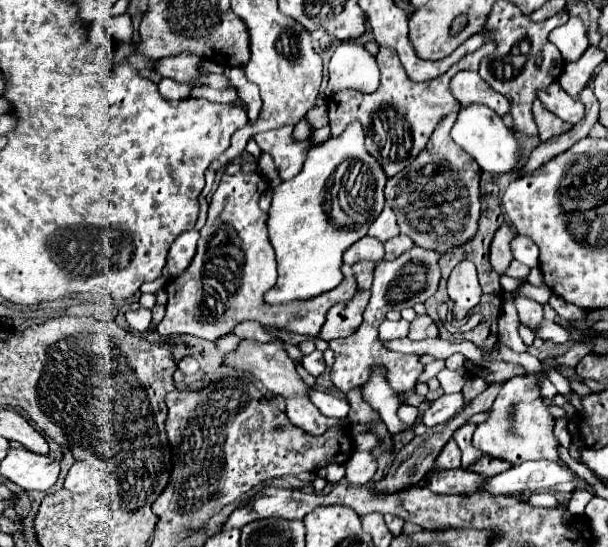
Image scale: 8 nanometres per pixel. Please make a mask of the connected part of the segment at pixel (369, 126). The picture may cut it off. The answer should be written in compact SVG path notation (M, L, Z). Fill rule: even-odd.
M483 45L473 55L467 55L453 65L451 71L447 71L447 75L427 81L427 83L415 83L403 71L403 65L401 65L399 57L395 55L395 49L381 47L377 53L377 65L381 71L381 83L379 83L377 91L361 93L355 89L347 89L347 91L337 91L327 101L331 135L337 137L339 131L343 131L349 123L359 121L367 135L369 153L383 165L387 177L397 175L403 167L413 163L413 159L425 149L437 123L447 113L457 111L461 107L461 103L455 99L455 95L451 95L451 89L447 87L447 83L451 81L451 75L465 71L465 69L477 71L481 55L487 55L487 53L491 53L491 49L487 45Z

